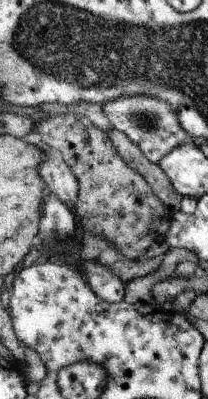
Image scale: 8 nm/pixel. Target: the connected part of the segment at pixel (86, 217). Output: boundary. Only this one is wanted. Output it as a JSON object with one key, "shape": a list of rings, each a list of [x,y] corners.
{"shape":[[[57,114],[42,122],[36,122],[34,132],[40,133],[40,139],[58,152],[64,162],[75,173],[79,184],[79,195],[76,203],[76,215],[82,223],[84,231],[93,231],[104,236],[108,242],[125,258],[131,261],[144,258],[144,254],[155,243],[162,242],[170,229],[173,209],[164,205],[146,183],[142,175],[130,169],[112,145],[107,133],[96,128],[86,117],[73,114]]]}

